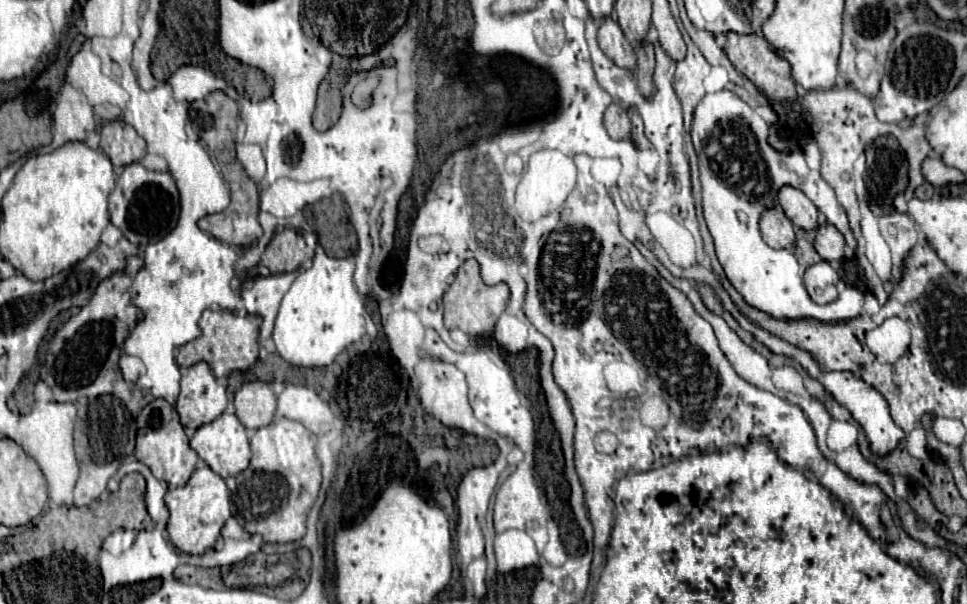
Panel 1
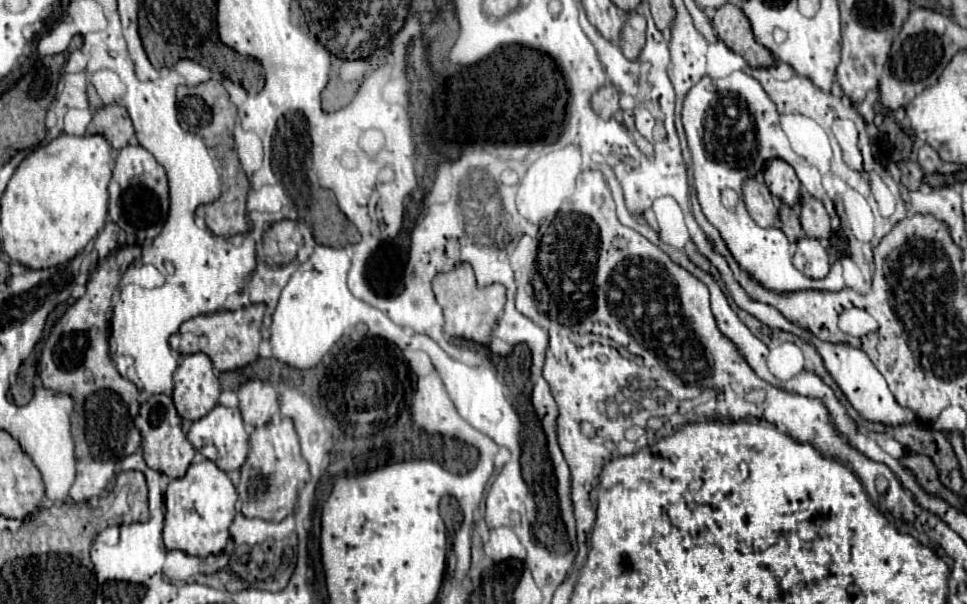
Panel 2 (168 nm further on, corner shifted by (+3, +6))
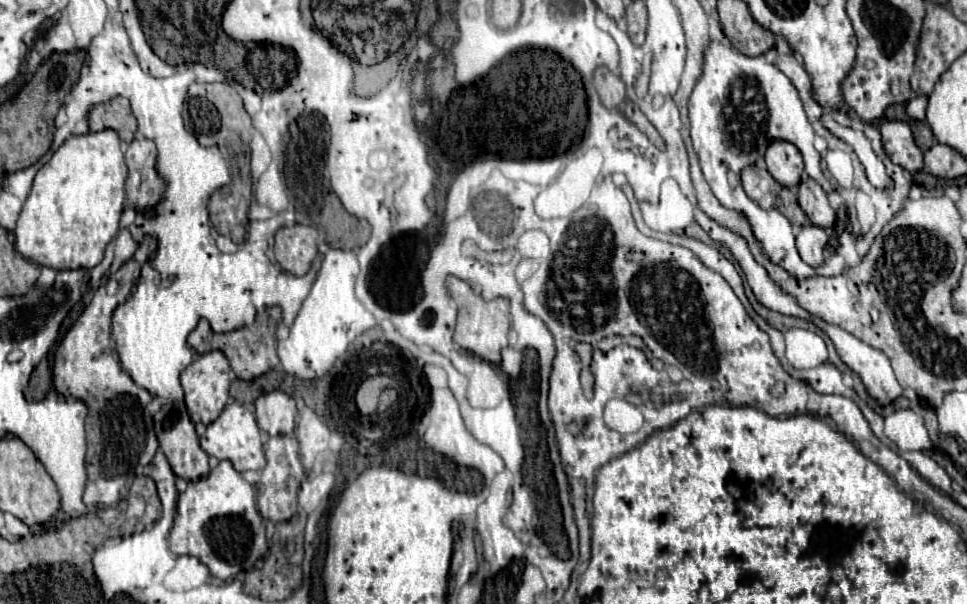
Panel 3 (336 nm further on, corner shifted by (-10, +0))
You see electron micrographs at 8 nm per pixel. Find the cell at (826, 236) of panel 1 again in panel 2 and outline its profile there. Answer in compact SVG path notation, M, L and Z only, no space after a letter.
M801 198L801 212L799 212L801 226L807 236L811 238L829 238L831 224L825 212L825 206L817 198Z

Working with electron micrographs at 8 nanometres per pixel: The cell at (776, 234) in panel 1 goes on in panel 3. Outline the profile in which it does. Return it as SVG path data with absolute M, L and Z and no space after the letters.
M748 166L742 170L742 186L746 194L760 206L760 208L776 208L780 184L766 172L756 166Z

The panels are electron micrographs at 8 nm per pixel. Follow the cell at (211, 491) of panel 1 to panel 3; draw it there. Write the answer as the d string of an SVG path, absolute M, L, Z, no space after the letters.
M222 460L216 468L212 468L206 478L188 482L188 488L178 496L178 510L174 526L170 530L170 550L174 554L188 554L200 558L200 562L210 568L210 574L220 580L238 576L246 566L252 566L266 552L266 528L256 508L254 490L242 478L242 474L232 468L228 460Z

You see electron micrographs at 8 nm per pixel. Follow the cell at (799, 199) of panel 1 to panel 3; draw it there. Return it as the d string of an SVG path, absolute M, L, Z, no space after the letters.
M776 140L766 150L766 166L776 182L784 188L794 188L804 178L804 162L798 148L790 142Z

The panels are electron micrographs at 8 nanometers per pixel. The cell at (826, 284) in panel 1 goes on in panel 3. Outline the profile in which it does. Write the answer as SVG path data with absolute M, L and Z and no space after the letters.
M806 226L800 228L800 232L796 234L796 248L800 252L800 258L810 264L810 266L822 266L826 256L824 256L824 248L828 244L828 236L826 230L818 228L818 226Z

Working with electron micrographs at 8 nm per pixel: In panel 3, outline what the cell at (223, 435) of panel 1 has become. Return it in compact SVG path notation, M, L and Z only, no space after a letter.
M230 402L224 408L224 412L218 416L218 420L214 420L206 428L206 434L200 438L200 446L210 454L208 457L211 470L221 462L219 460L230 460L236 472L262 470L266 466L266 458L264 458L264 450L262 450L260 430L256 426L256 418L250 410L246 410L238 402Z

